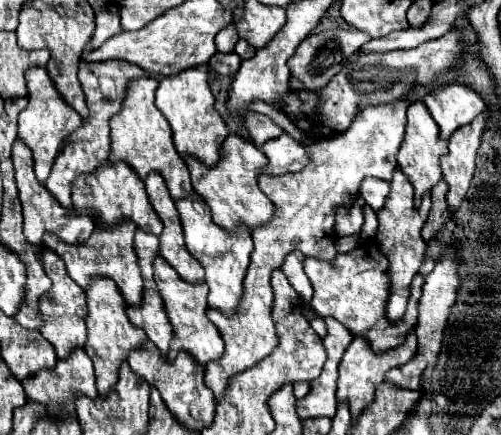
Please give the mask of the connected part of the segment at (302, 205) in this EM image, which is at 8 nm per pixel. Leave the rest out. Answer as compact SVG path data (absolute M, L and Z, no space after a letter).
M407 97L397 99L395 103L365 107L361 113L357 113L351 127L345 133L305 145L311 157L311 163L305 169L277 177L261 175L259 181L261 191L267 193L273 205L277 205L277 217L273 217L273 221L269 221L265 229L257 229L257 233L251 233L255 249L251 253L251 263L245 275L241 295L243 299L241 305L237 305L237 313L233 313L233 317L225 317L223 313L217 313L217 309L207 309L207 317L217 325L225 341L223 357L217 361L209 361L209 367L205 367L205 383L215 393L217 399L223 397L229 377L257 365L279 343L271 319L273 289L269 281L271 273L277 267L281 267L285 255L295 249L301 249L303 255L307 257L331 261L337 255L333 209L341 203L349 203L359 193L359 185L367 175L391 181L393 169L397 167L395 155L405 135L407 107L409 107Z

